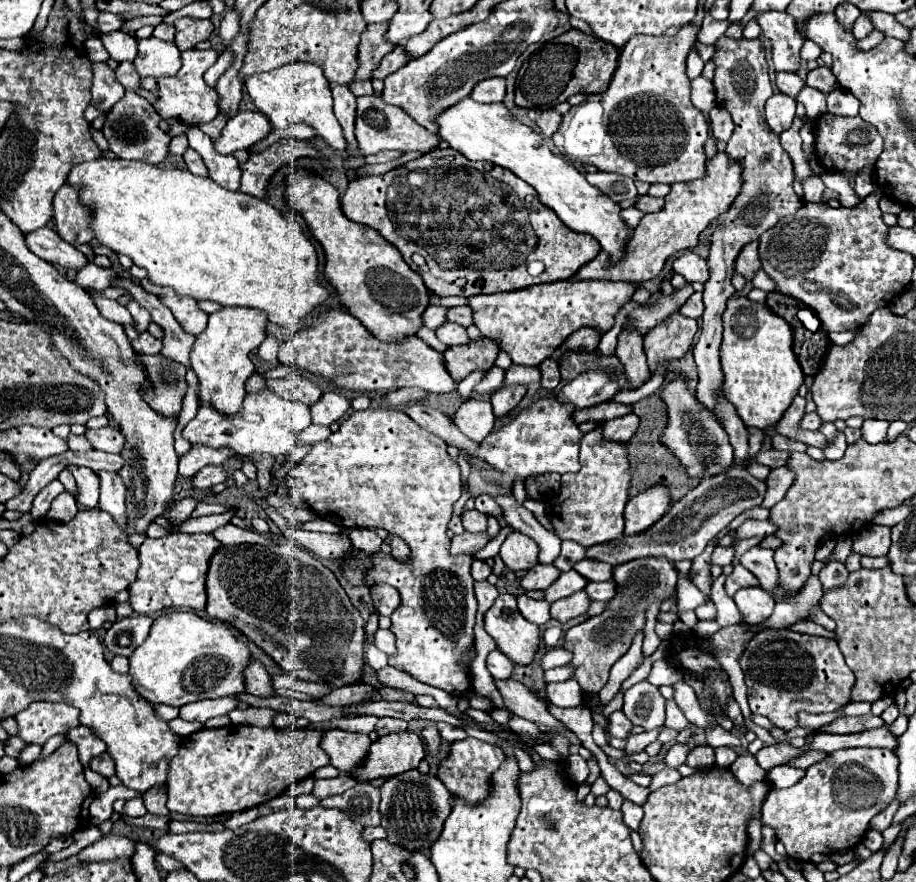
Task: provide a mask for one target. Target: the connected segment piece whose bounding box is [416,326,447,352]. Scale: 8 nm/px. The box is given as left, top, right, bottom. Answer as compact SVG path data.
M422 326L416 334L417 337L422 339L426 344L431 346L433 349L438 352L443 352L447 349L447 346L444 345L436 336L435 331L428 329L425 326Z

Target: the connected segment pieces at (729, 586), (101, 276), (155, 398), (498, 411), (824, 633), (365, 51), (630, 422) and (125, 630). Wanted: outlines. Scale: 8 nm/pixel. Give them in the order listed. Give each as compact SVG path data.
M737 564L737 566L733 566L733 572L727 576L725 592L729 596L733 596L743 586L757 586L757 578L749 570L745 570L741 564Z
M93 262L89 266L83 268L83 272L77 272L75 276L75 284L79 284L81 288L97 288L97 290L105 290L111 282L111 278L115 276L115 270L105 270L95 266Z
M159 354L139 356L139 360L147 366L147 372L151 376L151 390L145 392L149 404L153 404L153 408L157 408L157 412L161 412L163 416L179 414L187 390L185 382L187 368Z
M509 386L509 388L499 388L493 396L491 396L491 404L493 404L493 412L495 416L501 420L505 416L509 416L521 402L521 398L525 396L527 388L525 386Z
M802 621L799 623L796 623L795 625L792 625L788 629L801 632L801 633L807 633L809 635L813 636L821 636L825 638L833 638L834 640L837 639L836 634L833 631L825 630L822 626L819 626L818 624L815 624L811 621Z
M379 22L379 24L367 24L365 32L361 34L361 42L359 42L359 52L357 52L357 76L355 76L355 82L361 82L361 80L371 80L373 76L373 70L379 66L381 58L385 54L389 54L395 44L389 44L383 40L383 34L385 34L385 24L387 22Z
M629 414L629 416L621 416L621 418L615 418L615 420L609 420L605 422L605 438L607 440L617 440L617 442L629 442L637 428L641 424L641 418L635 416L635 414Z
M129 616L113 622L113 626L105 634L105 646L111 650L111 654L117 656L131 656L133 650L149 636L149 630L153 626L153 618L149 616Z

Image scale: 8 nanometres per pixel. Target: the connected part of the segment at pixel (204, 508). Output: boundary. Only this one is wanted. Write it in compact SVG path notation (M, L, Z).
M197 504L197 508L193 510L193 514L191 514L191 518L197 518L197 516L205 516L205 514L221 514L221 512L227 512L227 508L231 508L231 506L227 506L227 504Z

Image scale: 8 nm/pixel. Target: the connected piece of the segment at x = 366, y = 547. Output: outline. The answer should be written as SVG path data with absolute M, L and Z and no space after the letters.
M353 528L353 530L349 532L349 538L351 538L353 546L355 546L357 550L363 550L365 554L367 554L367 552L369 552L369 554L379 552L381 542L383 542L375 532L365 530L365 528Z

